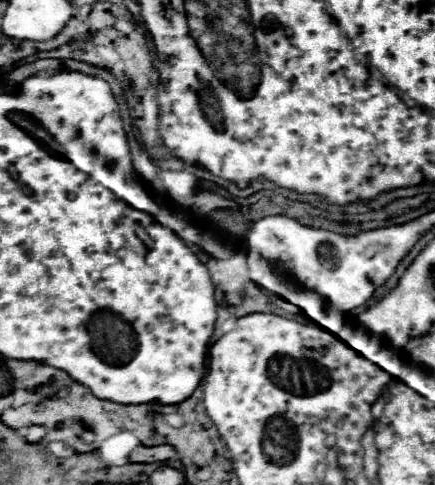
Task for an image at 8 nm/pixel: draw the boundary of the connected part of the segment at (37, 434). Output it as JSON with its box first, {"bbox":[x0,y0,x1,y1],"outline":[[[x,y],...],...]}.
{"bbox":[21,426,47,442],"outline":[[[27,426],[27,428],[21,428],[21,434],[29,440],[29,442],[41,442],[47,434],[47,428],[45,426]]]}

